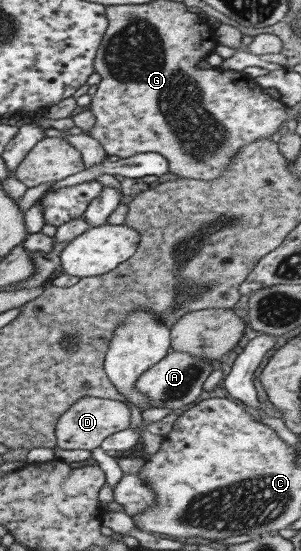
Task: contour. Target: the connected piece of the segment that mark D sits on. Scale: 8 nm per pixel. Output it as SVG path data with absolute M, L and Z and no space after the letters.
M86 396L75 401L55 422L55 449L92 451L101 445L107 436L127 429L131 420L131 412L127 406L109 398Z

